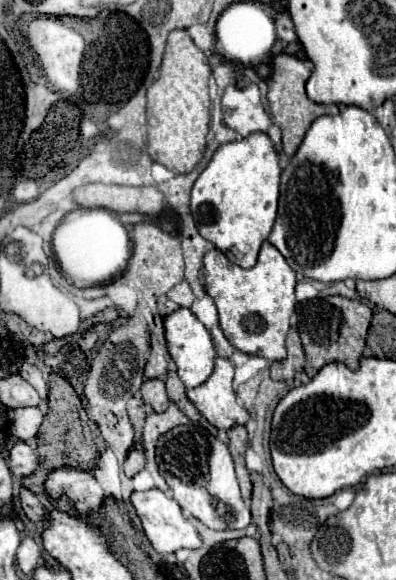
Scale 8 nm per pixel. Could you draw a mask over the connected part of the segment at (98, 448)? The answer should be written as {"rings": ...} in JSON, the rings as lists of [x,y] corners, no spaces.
{"rings":[[[52,374],[52,388],[50,388],[50,396],[48,396],[48,408],[50,410],[44,416],[44,422],[38,430],[38,448],[36,450],[38,450],[38,458],[40,458],[40,468],[32,476],[22,478],[24,486],[28,490],[32,490],[36,496],[40,496],[42,500],[50,500],[48,492],[44,490],[44,482],[46,482],[46,476],[52,470],[70,466],[70,468],[76,468],[76,470],[88,470],[90,472],[98,466],[98,460],[106,450],[106,442],[96,432],[94,422],[90,418],[86,418],[86,412],[84,412],[84,426],[82,426],[82,402],[80,402],[78,394],[74,392],[74,388],[70,386],[70,382],[64,380],[58,374]]]}

